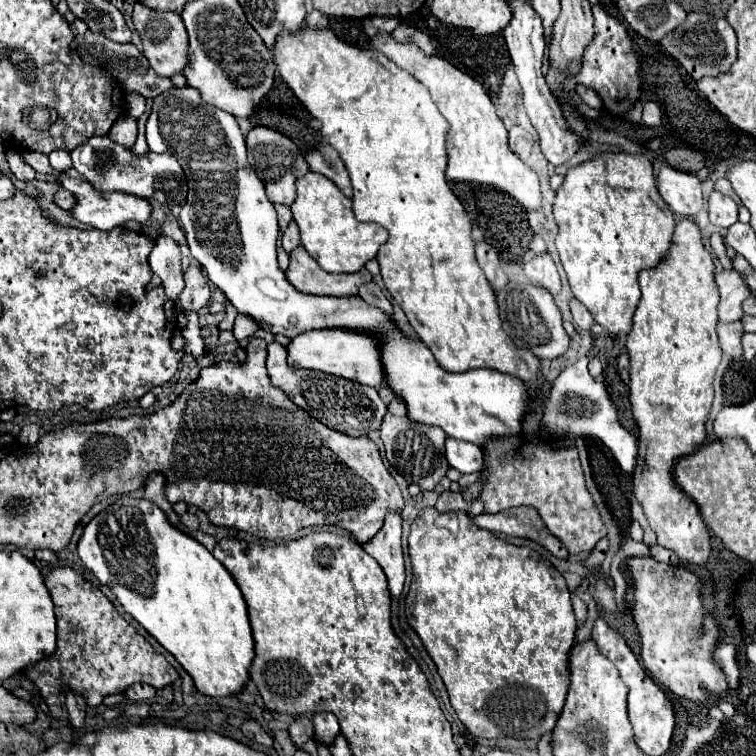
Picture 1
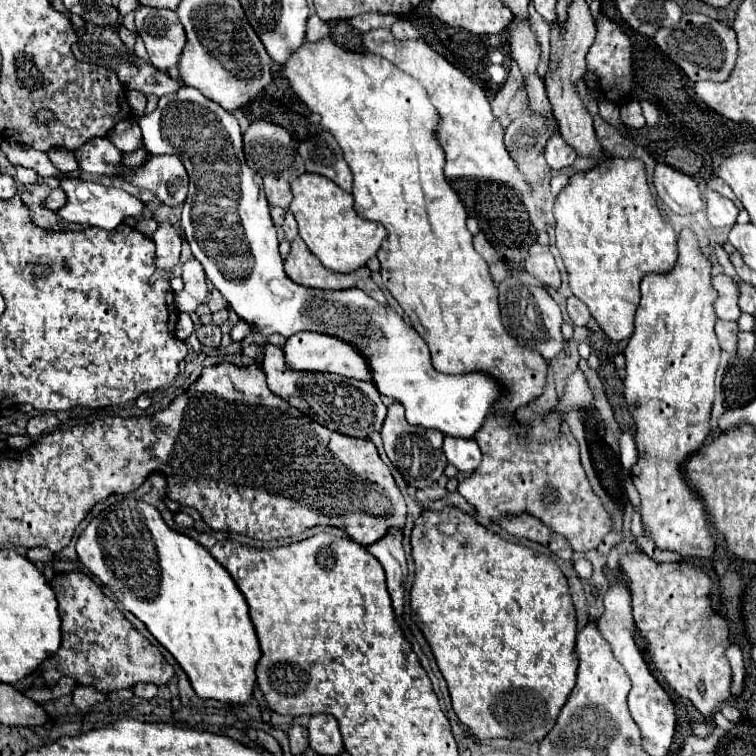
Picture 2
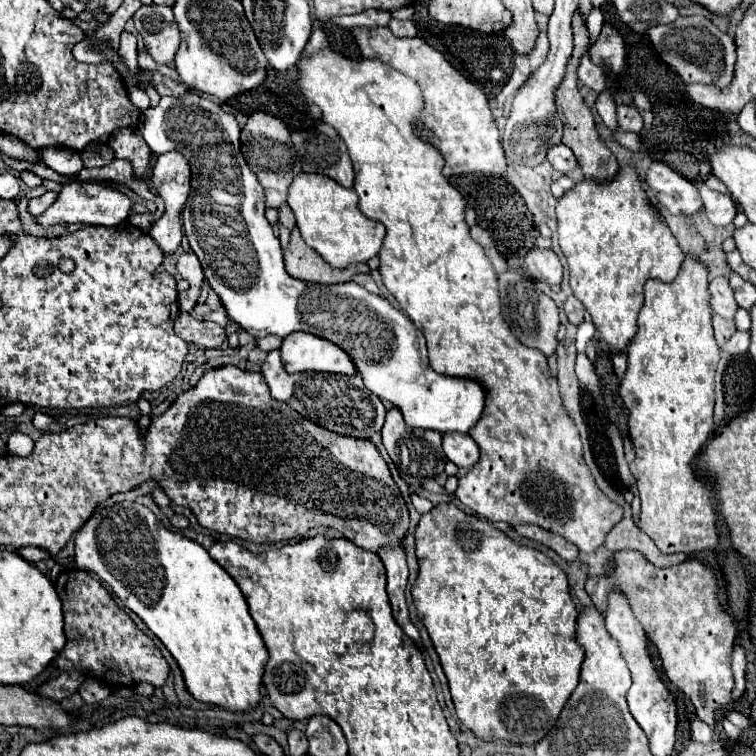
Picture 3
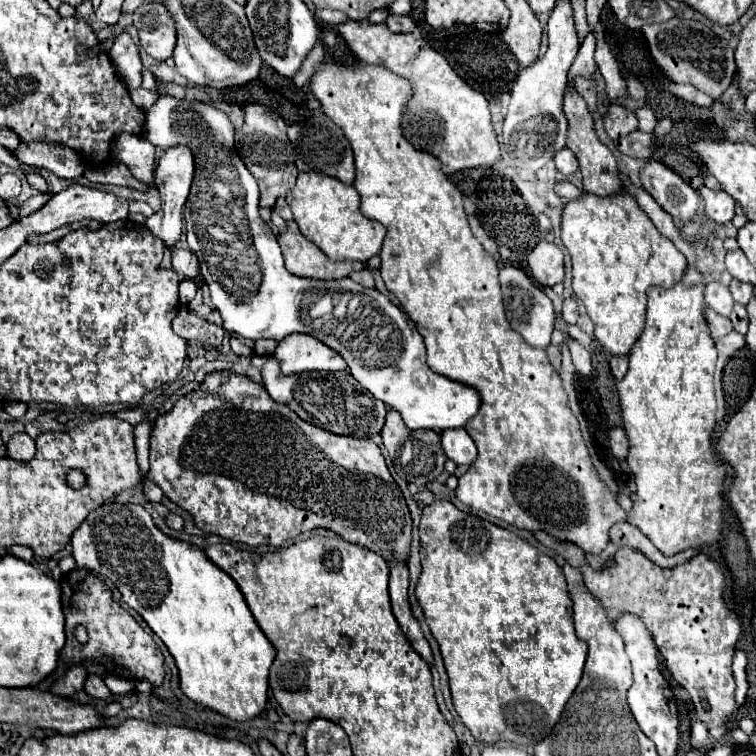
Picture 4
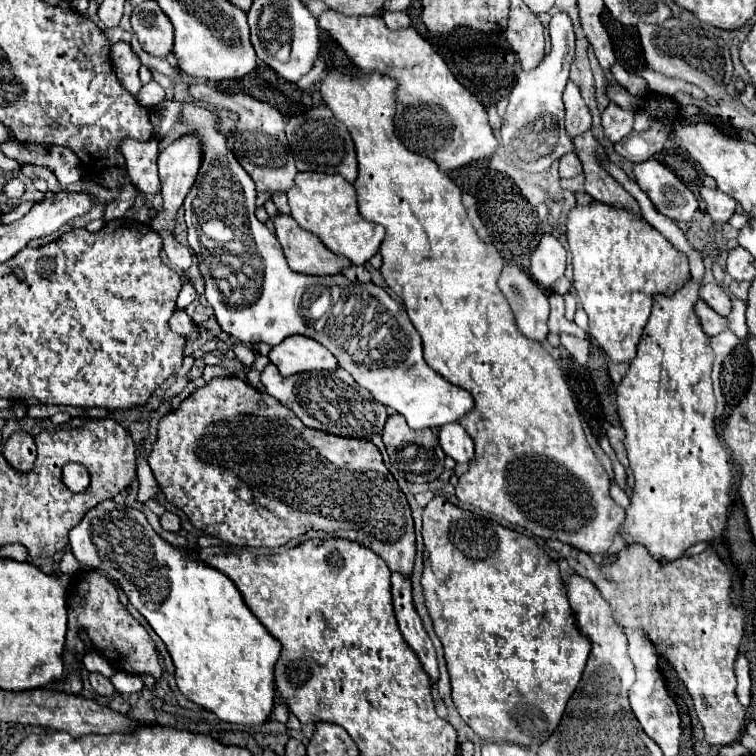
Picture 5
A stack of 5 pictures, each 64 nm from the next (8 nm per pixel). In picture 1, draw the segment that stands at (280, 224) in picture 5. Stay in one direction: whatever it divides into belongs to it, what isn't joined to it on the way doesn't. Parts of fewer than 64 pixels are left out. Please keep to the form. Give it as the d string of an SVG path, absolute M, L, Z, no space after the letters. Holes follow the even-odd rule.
M302 246L290 254L286 278L290 284L294 284L294 288L298 288L298 292L310 292L318 296L356 296L358 288L372 280L368 270L354 274L324 272Z

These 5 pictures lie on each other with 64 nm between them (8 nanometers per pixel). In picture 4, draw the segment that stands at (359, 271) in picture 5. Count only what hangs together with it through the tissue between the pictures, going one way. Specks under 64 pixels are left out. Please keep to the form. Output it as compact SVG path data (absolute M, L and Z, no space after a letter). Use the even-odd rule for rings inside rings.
M360 270L360 272L354 272L352 276L350 276L354 282L358 282L358 284L362 284L362 286L366 286L366 288L376 288L374 286L374 278L372 278L372 274L370 274L370 270Z

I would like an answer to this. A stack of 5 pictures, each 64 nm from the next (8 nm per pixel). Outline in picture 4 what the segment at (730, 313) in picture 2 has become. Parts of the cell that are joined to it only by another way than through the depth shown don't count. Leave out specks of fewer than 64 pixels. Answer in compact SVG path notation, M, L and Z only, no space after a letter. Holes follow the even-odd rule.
M710 282L706 286L704 300L706 300L706 306L710 306L712 310L716 310L722 316L730 316L732 308L734 308L734 300L732 300L732 294L730 294L730 288L724 286L722 282Z

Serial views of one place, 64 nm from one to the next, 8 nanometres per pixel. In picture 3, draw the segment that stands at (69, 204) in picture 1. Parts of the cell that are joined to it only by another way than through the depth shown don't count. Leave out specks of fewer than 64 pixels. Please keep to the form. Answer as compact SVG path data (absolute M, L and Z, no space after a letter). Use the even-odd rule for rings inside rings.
M46 192L46 194L40 196L40 198L32 198L30 204L28 204L28 210L38 216L38 214L46 212L56 200L58 200L58 192Z

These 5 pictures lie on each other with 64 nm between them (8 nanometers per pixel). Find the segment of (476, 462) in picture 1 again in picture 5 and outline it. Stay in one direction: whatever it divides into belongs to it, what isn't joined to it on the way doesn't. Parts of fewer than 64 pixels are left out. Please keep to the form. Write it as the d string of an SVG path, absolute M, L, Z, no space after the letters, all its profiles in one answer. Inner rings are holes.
M446 424L440 428L438 434L440 446L446 456L454 458L456 462L470 462L474 456L474 444L468 432L460 424Z

